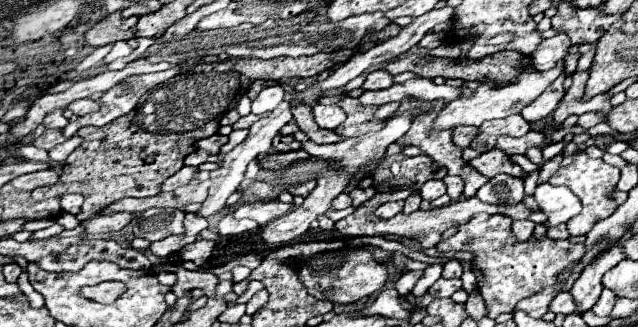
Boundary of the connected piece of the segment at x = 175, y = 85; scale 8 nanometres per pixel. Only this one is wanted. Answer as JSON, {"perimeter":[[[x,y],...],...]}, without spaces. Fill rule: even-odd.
{"perimeter":[[[359,47],[342,49],[332,53],[317,53],[300,58],[274,58],[274,60],[224,60],[214,64],[200,64],[192,72],[182,72],[164,86],[154,88],[148,96],[142,96],[140,104],[128,112],[128,116],[116,118],[114,122],[96,128],[84,126],[78,130],[82,136],[82,146],[72,152],[66,160],[60,180],[52,186],[36,188],[31,192],[34,201],[41,201],[68,192],[84,196],[78,220],[96,216],[108,204],[124,196],[154,196],[160,192],[160,184],[182,168],[182,160],[194,152],[194,144],[202,138],[214,134],[220,128],[220,118],[232,110],[250,84],[258,78],[262,80],[288,80],[288,78],[310,78],[324,70],[330,70],[339,62],[348,61]],[[148,156],[154,156],[148,162]]]}

